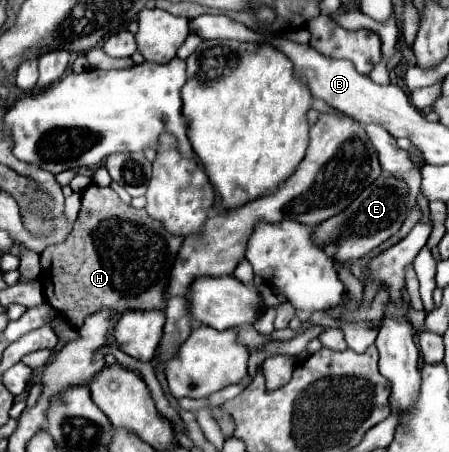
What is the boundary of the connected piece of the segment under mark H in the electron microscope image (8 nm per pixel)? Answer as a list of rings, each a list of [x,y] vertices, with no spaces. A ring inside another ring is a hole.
[[[88,185],[82,191],[82,209],[80,215],[62,243],[48,245],[40,253],[40,277],[38,281],[44,287],[46,301],[60,311],[72,327],[80,327],[88,315],[102,309],[114,309],[124,313],[128,309],[148,311],[148,309],[166,309],[166,285],[172,263],[182,245],[182,237],[168,235],[156,219],[152,219],[144,209],[134,209],[120,201],[120,197],[110,187]]]

